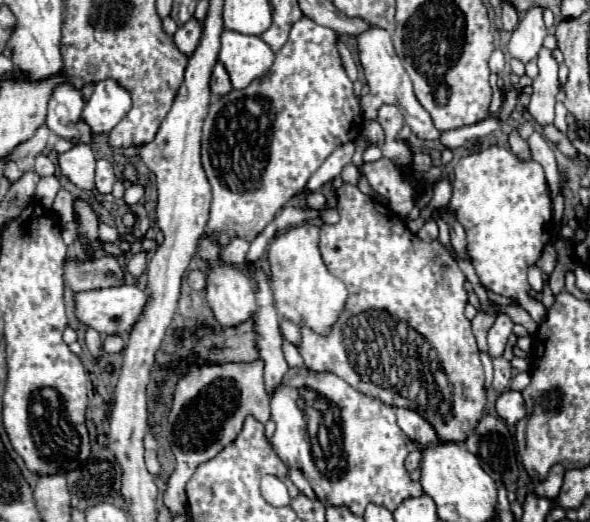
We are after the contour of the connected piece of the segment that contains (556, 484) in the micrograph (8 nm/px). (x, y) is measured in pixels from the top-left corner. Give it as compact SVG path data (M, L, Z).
M553 465L549 469L549 475L545 481L541 481L537 487L535 487L535 493L541 495L541 497L549 497L549 499L555 499L559 489L561 489L561 483L563 483L563 473L565 473L565 467L563 465Z

